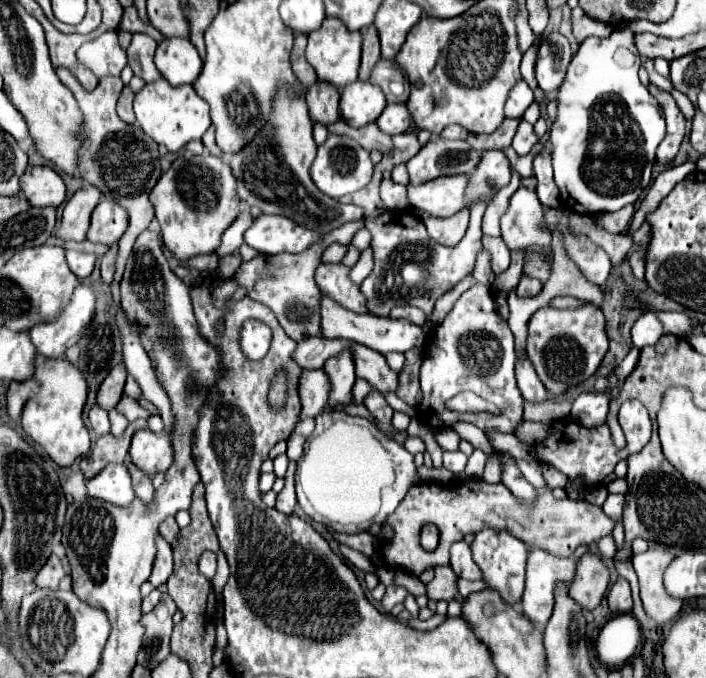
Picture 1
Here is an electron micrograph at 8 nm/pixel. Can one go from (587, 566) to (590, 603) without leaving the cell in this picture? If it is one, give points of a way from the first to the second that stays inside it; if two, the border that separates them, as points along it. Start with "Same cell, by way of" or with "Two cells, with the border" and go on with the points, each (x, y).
Same cell, by way of (592, 602)

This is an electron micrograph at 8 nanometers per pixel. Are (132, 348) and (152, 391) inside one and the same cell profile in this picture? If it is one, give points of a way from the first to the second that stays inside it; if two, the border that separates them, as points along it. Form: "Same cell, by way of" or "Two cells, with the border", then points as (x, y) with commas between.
Same cell, by way of (140, 370)

